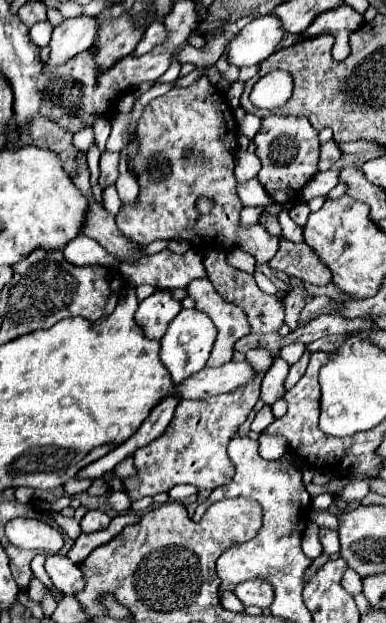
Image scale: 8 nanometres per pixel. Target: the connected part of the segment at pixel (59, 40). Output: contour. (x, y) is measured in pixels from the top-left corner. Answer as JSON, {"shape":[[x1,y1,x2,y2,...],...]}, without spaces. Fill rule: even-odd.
{"shape":[[74,16,74,18,64,18,62,24,58,24,52,32,50,40,50,66,60,66,78,52,90,48,96,40,96,30,98,30,100,18,96,16]]}

